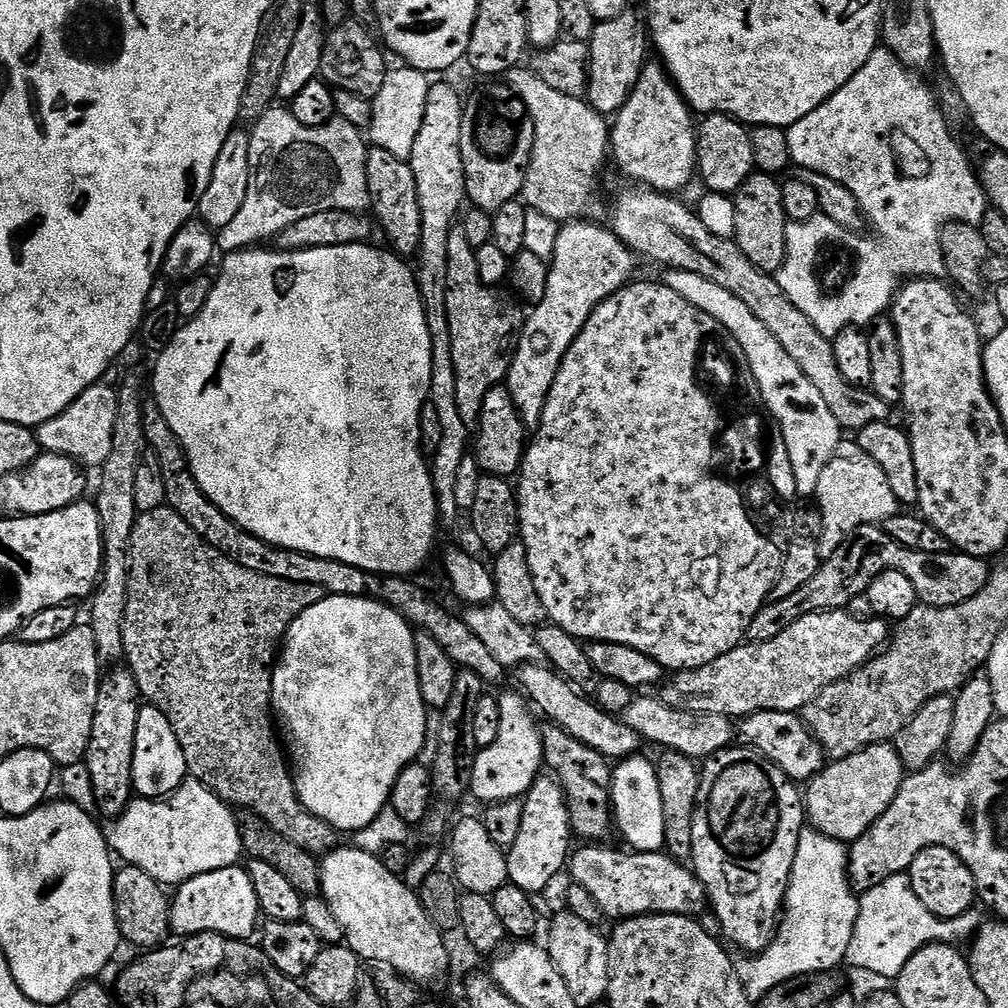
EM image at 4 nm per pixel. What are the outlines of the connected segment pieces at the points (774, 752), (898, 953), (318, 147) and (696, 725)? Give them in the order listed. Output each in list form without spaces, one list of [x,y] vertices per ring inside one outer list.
[[[770,710],[769,712],[752,713],[749,716],[743,717],[738,724],[738,736],[740,736],[745,745],[761,752],[766,758],[770,758],[770,762],[774,762],[787,774],[793,782],[811,781],[812,777],[821,771],[824,760],[826,761],[826,753],[821,744],[816,741],[816,736],[808,725],[805,724],[803,715],[795,712],[779,712],[778,710]]]
[[[907,873],[892,875],[874,889],[861,893],[859,901],[854,934],[845,956],[847,967],[866,968],[894,980],[918,949],[937,943],[946,928],[945,923],[930,913],[914,894]]]
[[[273,106],[268,108],[266,114],[257,119],[252,126],[250,136],[250,190],[246,190],[246,199],[244,205],[238,210],[238,215],[229,225],[220,228],[216,235],[216,247],[224,254],[229,252],[239,252],[246,248],[253,247],[255,244],[273,239],[278,233],[288,225],[298,222],[298,218],[310,218],[310,214],[322,214],[322,210],[346,210],[347,212],[364,212],[369,207],[368,183],[366,182],[366,158],[368,157],[369,145],[364,144],[361,129],[355,128],[350,122],[339,118],[332,120],[326,126],[311,128],[302,126],[294,118],[291,109],[286,106]]]
[[[652,694],[637,695],[626,706],[622,718],[630,730],[638,730],[641,741],[652,744],[661,744],[661,749],[686,754],[697,762],[707,761],[724,751],[734,740],[734,724],[731,719],[722,714],[690,713],[686,710],[672,709],[663,703],[660,698],[648,696]]]

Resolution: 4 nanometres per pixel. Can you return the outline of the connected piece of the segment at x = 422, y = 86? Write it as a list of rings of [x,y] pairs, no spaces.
[[[399,66],[387,73],[382,82],[382,90],[371,97],[372,121],[366,129],[372,135],[371,143],[382,150],[390,150],[397,158],[411,161],[414,141],[418,138],[418,130],[422,130],[422,118],[426,114],[426,94],[430,80],[417,68]]]

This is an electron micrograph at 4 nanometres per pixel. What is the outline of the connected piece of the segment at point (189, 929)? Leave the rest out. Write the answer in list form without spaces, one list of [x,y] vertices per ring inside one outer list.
[[[247,867],[223,868],[210,874],[198,874],[175,889],[170,903],[169,929],[177,937],[193,936],[199,932],[216,932],[230,940],[244,940],[257,931],[262,920],[258,906],[258,894],[254,894],[254,882],[250,882]]]

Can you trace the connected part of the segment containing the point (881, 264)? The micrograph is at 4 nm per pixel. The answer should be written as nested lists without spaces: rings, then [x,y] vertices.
[[[883,46],[878,47],[874,50],[874,54],[870,54],[870,58],[866,58],[866,66],[862,66],[862,70],[858,70],[858,74],[854,74],[854,78],[850,78],[850,82],[846,82],[846,86],[842,86],[842,90],[835,92],[826,102],[822,102],[822,106],[810,110],[810,114],[806,114],[806,118],[794,122],[791,128],[787,129],[792,164],[795,167],[800,167],[800,170],[826,174],[830,178],[834,178],[834,182],[842,182],[842,186],[846,186],[846,190],[850,190],[850,194],[854,194],[854,198],[858,198],[860,209],[864,212],[865,221],[870,225],[870,228],[876,231],[876,236],[862,241],[857,246],[856,269],[853,272],[851,269],[850,275],[843,281],[842,287],[844,289],[837,296],[828,297],[824,293],[823,286],[820,285],[820,276],[816,273],[816,263],[819,262],[820,251],[827,246],[828,240],[836,240],[839,236],[842,236],[842,229],[834,222],[830,222],[830,218],[826,218],[823,214],[817,214],[814,218],[806,218],[805,220],[793,220],[786,226],[786,258],[782,262],[778,273],[780,285],[782,290],[786,290],[786,298],[790,298],[790,302],[794,302],[794,306],[798,306],[798,310],[802,310],[802,314],[806,314],[806,318],[810,318],[810,322],[814,322],[814,328],[823,336],[831,338],[847,328],[866,328],[874,324],[891,307],[895,295],[903,287],[906,278],[943,277],[946,270],[942,258],[940,231],[951,220],[978,222],[988,213],[990,207],[988,196],[984,193],[984,187],[980,185],[977,169],[974,167],[973,161],[972,164],[968,161],[963,146],[956,141],[956,136],[952,133],[952,128],[948,125],[948,120],[944,117],[944,112],[940,109],[940,104],[936,101],[931,86],[920,76],[923,75],[919,71],[905,68],[902,61],[890,49]]]

